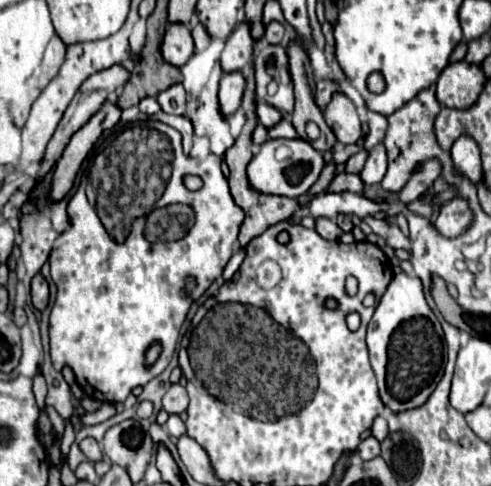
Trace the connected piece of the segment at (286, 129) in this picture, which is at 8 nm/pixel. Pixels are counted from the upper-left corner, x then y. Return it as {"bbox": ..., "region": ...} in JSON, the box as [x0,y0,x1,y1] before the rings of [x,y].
{"bbox":[268,113,298,139],"region":[[[284,113],[282,121],[276,123],[276,127],[270,127],[270,129],[268,129],[268,137],[270,137],[270,139],[276,139],[276,137],[288,137],[288,139],[294,139],[294,137],[298,137],[298,135],[296,135],[296,129],[292,127],[290,115]]]}

